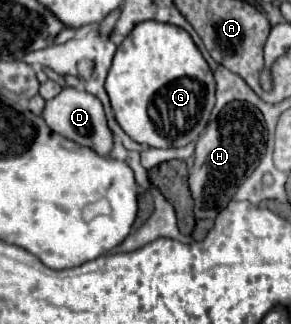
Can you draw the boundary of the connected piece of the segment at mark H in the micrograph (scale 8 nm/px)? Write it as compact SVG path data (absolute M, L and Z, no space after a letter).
M247 102L227 104L215 122L209 124L207 132L197 140L195 146L195 166L189 174L189 188L193 194L195 218L215 218L215 214L225 208L227 200L235 188L257 168L259 160L265 154L267 146L267 128L259 108Z

